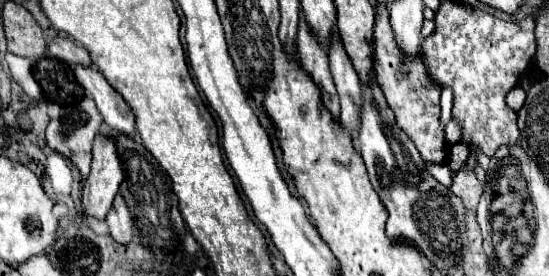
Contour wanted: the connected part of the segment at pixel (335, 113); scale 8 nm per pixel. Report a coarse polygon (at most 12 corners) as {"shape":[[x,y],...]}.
{"shape":[[300,19],[298,65],[320,91],[332,121],[340,123],[328,55]]}

